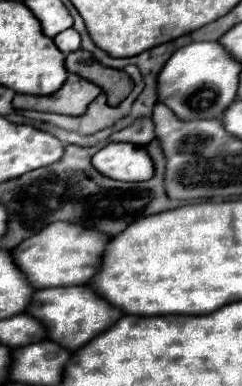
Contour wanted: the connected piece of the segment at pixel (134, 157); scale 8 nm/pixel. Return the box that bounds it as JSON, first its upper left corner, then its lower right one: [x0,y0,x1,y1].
[93,143,155,181]

